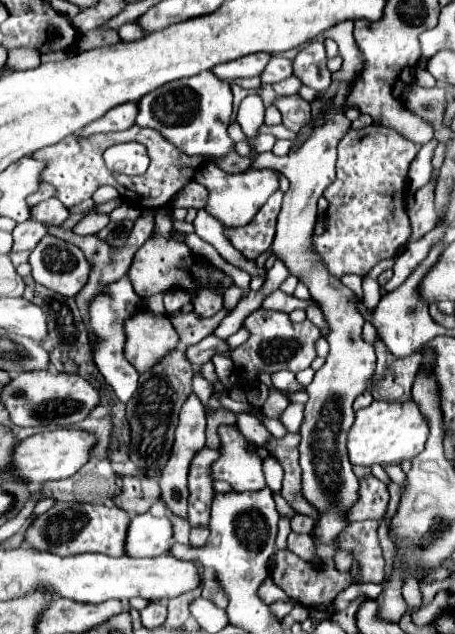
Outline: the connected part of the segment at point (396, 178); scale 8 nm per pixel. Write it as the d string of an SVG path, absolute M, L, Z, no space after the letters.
M371 124L361 130L349 130L339 142L337 178L323 196L329 200L327 228L321 236L313 236L313 252L331 276L369 274L379 260L393 258L409 240L411 224L405 212L407 170L417 156L421 144L405 140L393 128Z

